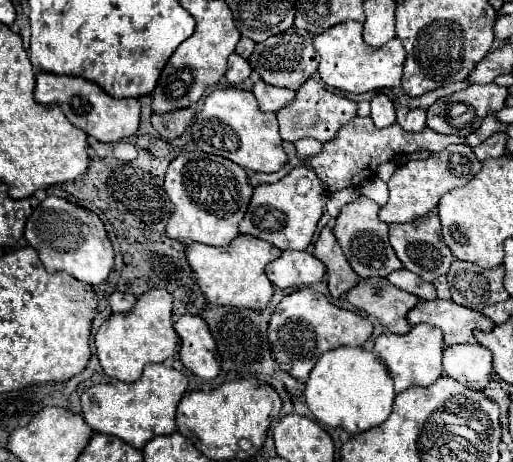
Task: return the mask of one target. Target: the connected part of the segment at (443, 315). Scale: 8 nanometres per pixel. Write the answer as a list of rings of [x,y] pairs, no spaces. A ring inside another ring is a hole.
[[[431,300],[431,302],[419,302],[413,310],[409,310],[407,320],[411,326],[427,322],[431,326],[437,326],[443,330],[445,346],[453,344],[473,344],[477,342],[473,336],[473,330],[479,328],[483,332],[493,330],[491,318],[483,316],[477,310],[463,308],[455,304],[453,300]]]

